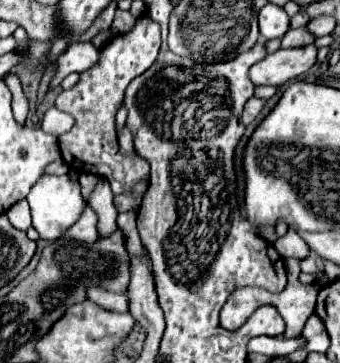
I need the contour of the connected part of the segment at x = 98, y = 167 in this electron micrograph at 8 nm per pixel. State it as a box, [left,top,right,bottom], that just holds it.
[56,16,161,194]

